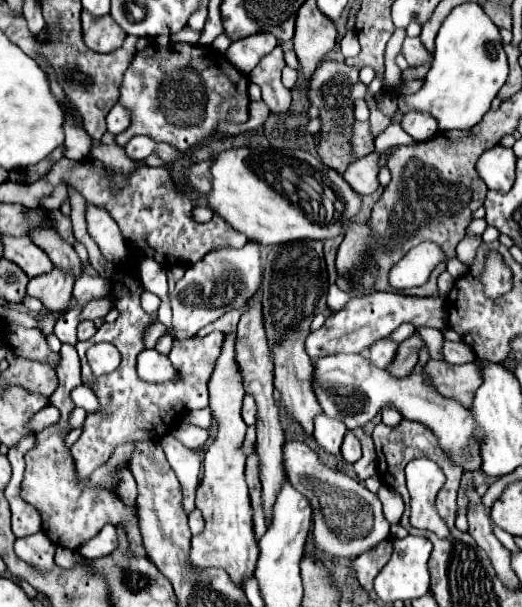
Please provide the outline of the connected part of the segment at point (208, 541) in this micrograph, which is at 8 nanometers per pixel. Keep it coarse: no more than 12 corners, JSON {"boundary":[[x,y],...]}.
{"boundary":[[236,333],[216,361],[192,565],[254,573]]}

